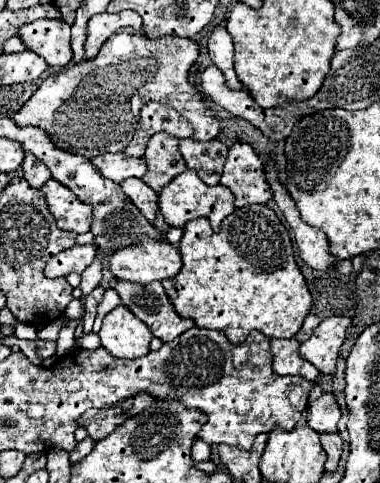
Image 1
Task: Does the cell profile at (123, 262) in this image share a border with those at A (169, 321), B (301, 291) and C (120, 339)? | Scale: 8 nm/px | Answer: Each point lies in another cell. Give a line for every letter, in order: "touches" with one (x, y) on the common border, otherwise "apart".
A: touches (136, 283)
B: touches (181, 265)
C: apart

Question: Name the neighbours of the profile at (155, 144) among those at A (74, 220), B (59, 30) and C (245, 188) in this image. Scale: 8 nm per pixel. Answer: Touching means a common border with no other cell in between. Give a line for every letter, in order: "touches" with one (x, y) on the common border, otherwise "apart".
A: apart
B: apart
C: apart

